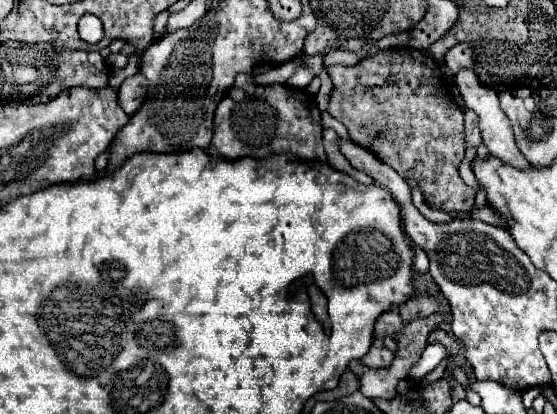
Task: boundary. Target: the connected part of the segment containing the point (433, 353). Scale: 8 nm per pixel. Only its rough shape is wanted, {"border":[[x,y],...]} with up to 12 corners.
{"border":[[429,343],[421,361],[413,365],[411,379],[421,379],[441,361],[451,363],[441,343]]}

